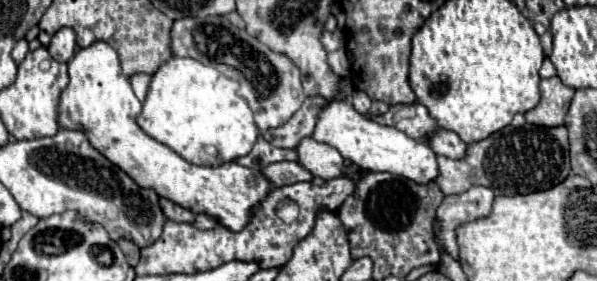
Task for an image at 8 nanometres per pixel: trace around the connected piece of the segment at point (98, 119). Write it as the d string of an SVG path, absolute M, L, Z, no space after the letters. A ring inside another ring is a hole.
M96 42L80 48L68 62L68 74L70 82L58 102L60 128L86 132L90 146L122 168L140 188L152 188L160 198L168 198L194 214L210 214L232 232L248 224L250 210L270 192L268 180L258 170L244 168L236 162L224 162L220 166L190 164L168 146L150 138L136 124L142 104L134 96L128 76L122 74L118 54L112 46Z

